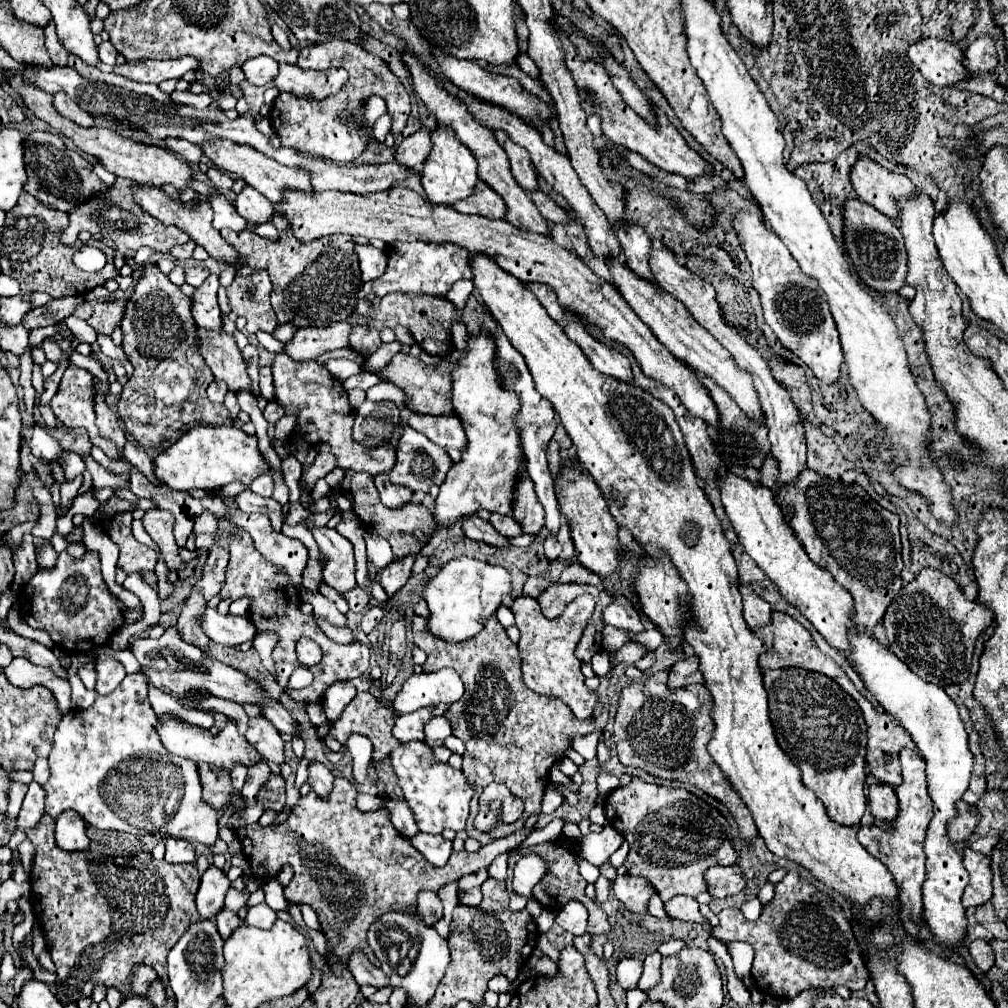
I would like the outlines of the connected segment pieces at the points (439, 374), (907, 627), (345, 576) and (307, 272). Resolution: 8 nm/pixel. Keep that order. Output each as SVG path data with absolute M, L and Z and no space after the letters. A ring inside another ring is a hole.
M397 352L387 366L383 366L379 372L375 372L383 382L391 382L395 386L399 386L405 392L405 406L411 412L419 412L419 414L433 414L433 416L441 416L441 414L455 414L453 406L451 406L451 372L457 366L457 362L445 362L441 360L439 366L427 366L423 364L419 358L413 358L409 354Z
M933 568L921 570L913 582L905 584L883 618L885 638L893 654L925 682L937 686L961 684L969 678L975 642L991 622L993 612L981 604L969 602L949 576Z
M303 520L303 524L311 530L315 542L319 544L325 566L323 566L323 580L327 586L347 592L355 586L355 558L353 558L353 544L327 526L313 526L313 522Z
M275 214L271 222L279 230L277 242L265 240L251 230L221 230L221 236L233 244L243 258L247 258L247 268L243 268L243 272L267 270L273 284L271 306L279 324L291 322L297 328L327 328L335 322L345 322L353 314L361 290L361 270L357 254L353 252L353 240L345 236L327 236L313 242L299 242L281 214Z

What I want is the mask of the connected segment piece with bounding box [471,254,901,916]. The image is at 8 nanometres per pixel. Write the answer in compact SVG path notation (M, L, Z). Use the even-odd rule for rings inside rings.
M477 254L471 260L471 270L475 288L479 290L485 306L489 308L491 316L497 320L497 324L501 326L513 348L517 348L523 354L537 392L553 404L563 428L567 430L567 434L573 440L573 446L577 448L577 458L601 488L613 518L625 528L629 528L633 538L639 540L643 550L649 552L651 556L659 554L671 556L671 562L681 572L681 578L687 582L693 594L689 612L693 614L695 620L687 628L685 640L693 646L695 654L701 658L705 688L713 696L711 718L715 730L713 738L707 744L707 750L713 762L725 774L729 786L733 786L733 790L749 808L757 832L765 840L765 846L775 856L801 864L825 886L843 894L851 902L851 908L855 908L855 916L861 916L863 906L867 906L869 900L873 898L879 898L883 904L901 912L899 886L893 882L889 870L877 858L873 858L863 846L859 846L857 840L859 826L855 828L837 826L837 822L833 822L827 816L821 800L809 788L803 786L801 770L791 762L789 756L783 754L783 750L775 740L773 724L767 712L767 692L763 688L763 676L757 664L761 650L765 650L765 644L749 630L749 626L743 620L743 604L741 594L737 590L739 586L737 566L731 556L729 542L723 536L721 524L713 512L713 506L697 484L697 478L691 468L691 456L689 450L685 448L685 440L679 430L679 424L675 422L673 410L665 406L661 400L653 398L643 388L621 382L617 378L609 378L607 374L593 370L589 358L585 358L579 346L565 336L563 328L549 318L545 308L537 304L537 298L529 294L525 284L521 284L517 278L495 266L495 262L489 260L489 256Z

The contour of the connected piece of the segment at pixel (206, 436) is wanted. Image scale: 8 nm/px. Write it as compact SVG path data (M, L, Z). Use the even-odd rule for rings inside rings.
M233 424L221 426L193 426L173 446L161 452L155 460L155 476L173 490L191 488L221 488L235 480L251 484L259 474L267 472L269 464L257 448L257 438L247 436Z

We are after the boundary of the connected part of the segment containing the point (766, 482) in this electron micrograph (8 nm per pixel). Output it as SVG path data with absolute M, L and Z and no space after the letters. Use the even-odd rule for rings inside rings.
M769 456L769 458L765 460L765 464L763 464L763 468L759 470L759 474L761 474L763 486L773 488L773 482L775 482L775 478L777 478L777 462L775 462L773 456Z

